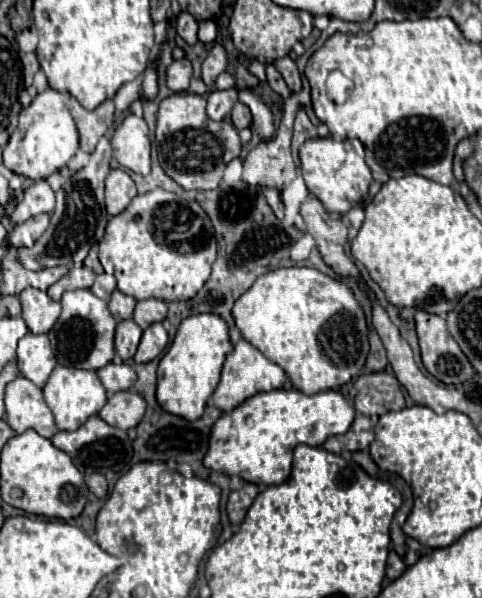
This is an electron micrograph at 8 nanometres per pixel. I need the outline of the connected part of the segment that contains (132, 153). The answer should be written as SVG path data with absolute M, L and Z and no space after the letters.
M127 114L111 134L115 160L137 174L147 176L151 170L151 140L143 118Z

